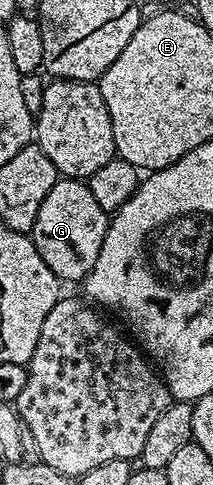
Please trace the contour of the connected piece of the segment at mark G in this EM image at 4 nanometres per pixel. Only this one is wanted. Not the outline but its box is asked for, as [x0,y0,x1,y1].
[29,177,109,282]

